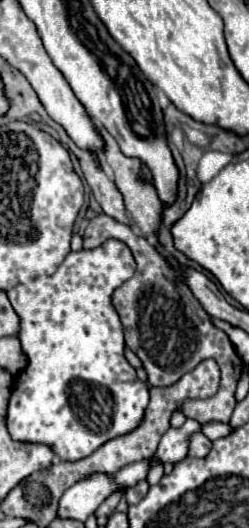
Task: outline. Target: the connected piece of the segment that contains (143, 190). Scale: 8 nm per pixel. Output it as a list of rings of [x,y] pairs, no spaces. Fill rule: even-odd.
[[[96,125],[96,129],[98,129],[98,133],[100,133],[102,141],[104,141],[104,147],[102,147],[100,157],[102,157],[102,159],[104,159],[104,163],[114,171],[116,185],[118,185],[118,189],[122,191],[124,201],[126,201],[126,209],[132,213],[134,221],[136,221],[136,223],[138,223],[138,227],[142,229],[142,235],[146,235],[146,237],[154,235],[154,231],[158,229],[158,223],[160,223],[162,203],[160,203],[160,199],[158,199],[158,195],[156,195],[156,189],[154,189],[152,185],[148,185],[148,183],[144,183],[144,181],[140,181],[140,179],[138,179],[140,159],[124,155],[124,153],[120,151],[120,147],[118,147],[116,139],[112,139],[112,135],[110,135],[108,131],[104,131],[104,127],[102,127],[102,125]]]

